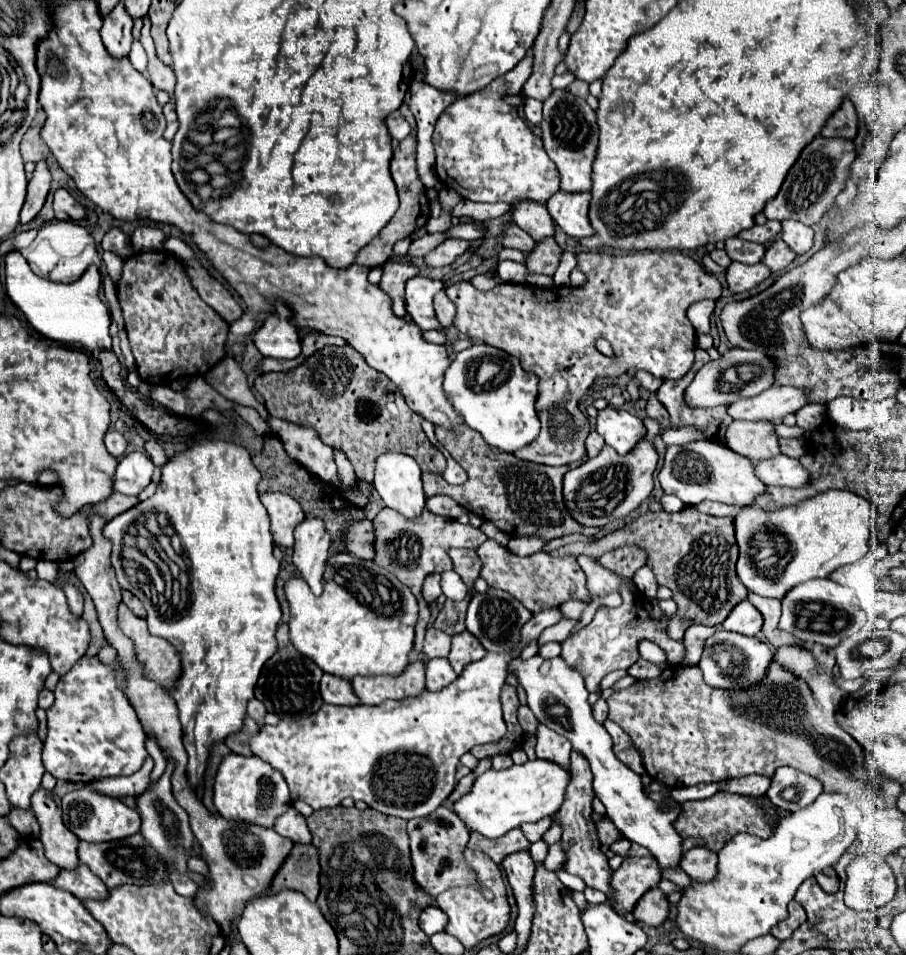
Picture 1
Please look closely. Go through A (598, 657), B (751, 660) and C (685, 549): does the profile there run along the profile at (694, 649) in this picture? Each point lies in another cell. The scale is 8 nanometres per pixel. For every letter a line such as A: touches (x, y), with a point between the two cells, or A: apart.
A: touches (685, 651)
B: touches (704, 645)
C: touches (698, 624)

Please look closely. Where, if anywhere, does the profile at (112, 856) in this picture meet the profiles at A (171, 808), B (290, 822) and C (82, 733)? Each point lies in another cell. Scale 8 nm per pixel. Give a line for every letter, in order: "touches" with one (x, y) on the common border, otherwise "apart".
A: touches (155, 850)
B: apart
C: apart

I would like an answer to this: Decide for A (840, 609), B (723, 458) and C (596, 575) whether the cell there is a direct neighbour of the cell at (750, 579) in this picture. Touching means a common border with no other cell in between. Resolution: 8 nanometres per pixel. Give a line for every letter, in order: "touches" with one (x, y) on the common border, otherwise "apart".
A: touches (795, 586)
B: touches (746, 507)
C: apart

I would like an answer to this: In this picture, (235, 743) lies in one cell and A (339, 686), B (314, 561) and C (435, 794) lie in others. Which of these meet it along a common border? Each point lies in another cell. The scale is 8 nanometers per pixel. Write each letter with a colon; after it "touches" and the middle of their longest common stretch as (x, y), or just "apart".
A: apart
B: apart
C: touches (248, 741)

